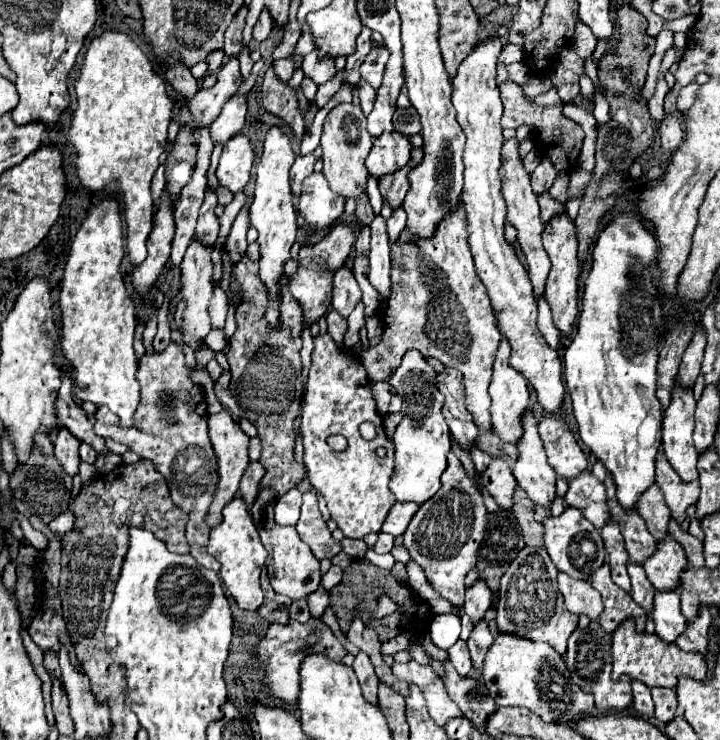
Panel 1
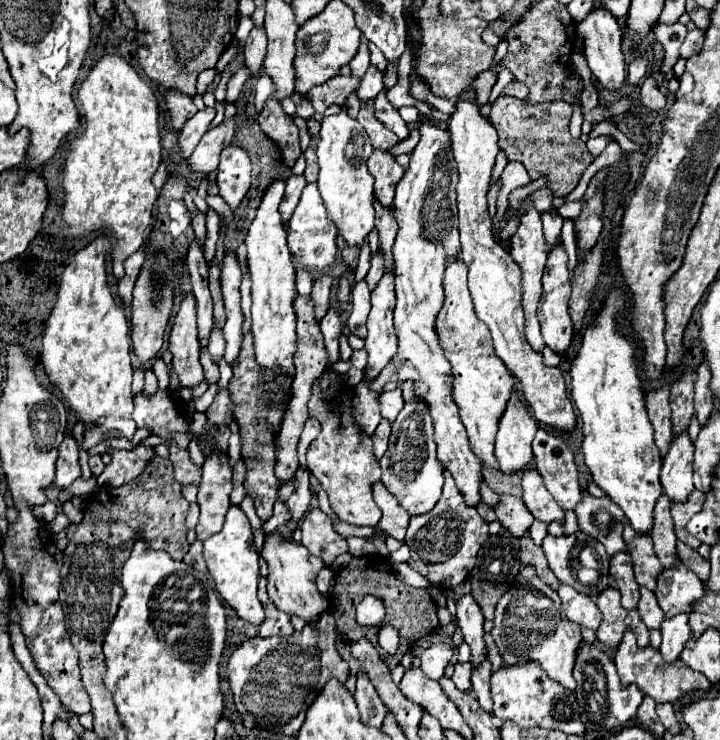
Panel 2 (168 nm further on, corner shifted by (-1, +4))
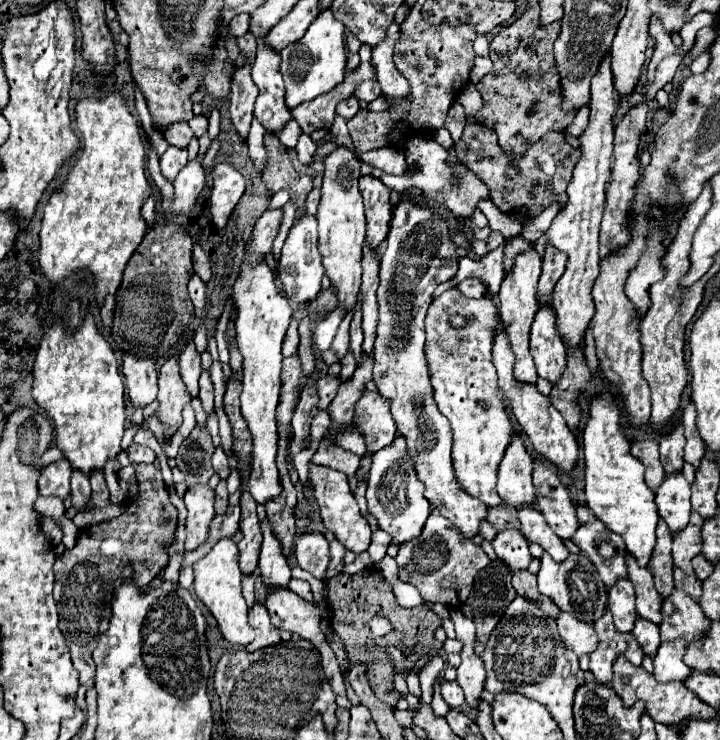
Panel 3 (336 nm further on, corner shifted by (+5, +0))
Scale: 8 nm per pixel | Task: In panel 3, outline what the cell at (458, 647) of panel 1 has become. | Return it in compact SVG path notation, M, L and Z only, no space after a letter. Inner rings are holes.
M442 680L442 698L446 700L448 706L452 708L458 708L464 704L464 692L462 688L458 686L458 682L448 682L448 680Z

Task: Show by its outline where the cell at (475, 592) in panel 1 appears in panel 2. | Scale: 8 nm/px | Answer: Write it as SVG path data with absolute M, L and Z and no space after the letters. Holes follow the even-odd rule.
M470 594L460 596L456 600L456 622L462 630L464 642L470 646L472 656L470 656L470 664L472 666L480 666L486 658L486 644L484 644L484 618L480 612L480 606L474 602L474 598Z

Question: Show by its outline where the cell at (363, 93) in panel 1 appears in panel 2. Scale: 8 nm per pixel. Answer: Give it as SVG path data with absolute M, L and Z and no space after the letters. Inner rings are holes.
M362 42L360 44L360 48L358 48L358 54L354 56L354 60L350 62L350 68L352 68L352 74L354 76L358 76L358 78L362 78L364 76L364 72L370 66L370 51L366 42Z

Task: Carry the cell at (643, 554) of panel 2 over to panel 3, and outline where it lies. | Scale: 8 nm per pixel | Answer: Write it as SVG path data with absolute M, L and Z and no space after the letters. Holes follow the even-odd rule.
M626 552L626 566L628 566L628 578L632 580L634 590L636 590L638 616L660 624L660 600L662 598L654 588L654 580L652 580L650 570L640 568L636 558L630 552Z

